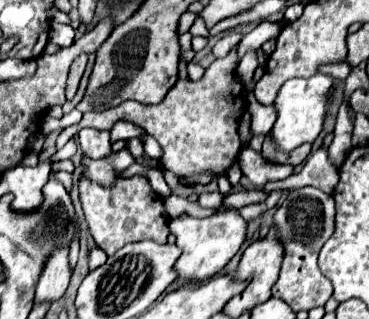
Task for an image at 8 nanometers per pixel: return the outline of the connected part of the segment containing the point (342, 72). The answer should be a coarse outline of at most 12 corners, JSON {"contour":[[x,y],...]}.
{"contour":[[346,62],[338,63],[336,68],[322,65],[319,72],[334,79],[345,80],[352,67]]}

